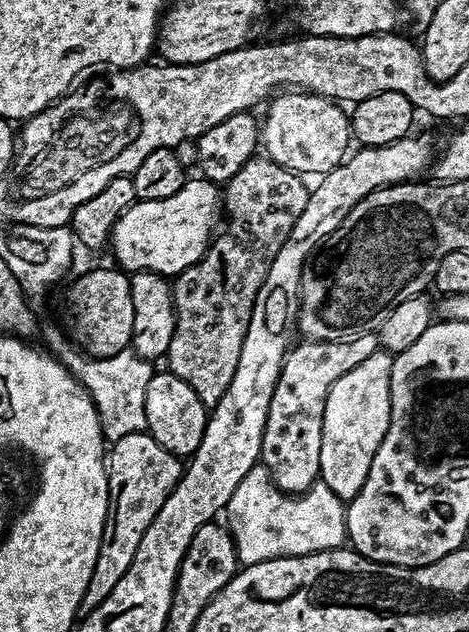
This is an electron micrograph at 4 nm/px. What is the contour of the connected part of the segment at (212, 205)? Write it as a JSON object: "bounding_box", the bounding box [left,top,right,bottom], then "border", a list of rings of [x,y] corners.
{"bounding_box":[109,175,220,279],"border":[[[195,175],[192,181],[191,178],[184,180],[181,191],[169,195],[169,199],[136,200],[134,205],[130,205],[113,227],[109,249],[119,260],[118,268],[128,274],[160,273],[162,277],[173,279],[207,254],[218,217],[220,220],[220,186]]]}

